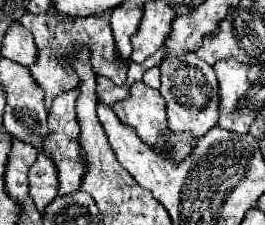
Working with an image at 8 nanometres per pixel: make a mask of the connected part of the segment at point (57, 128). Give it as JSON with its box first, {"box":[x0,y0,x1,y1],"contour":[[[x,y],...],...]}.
{"box":[44,88,86,196],"contour":[[[76,88],[72,92],[64,92],[64,94],[54,98],[52,110],[50,110],[50,116],[48,116],[50,134],[44,140],[44,152],[54,160],[56,168],[58,168],[58,182],[60,182],[60,192],[58,194],[60,196],[78,190],[80,184],[82,184],[82,176],[86,174],[86,160],[82,156],[82,144],[78,142],[80,128],[78,128],[78,118],[76,118],[76,112],[74,112],[74,100],[76,98],[78,98]]]}

